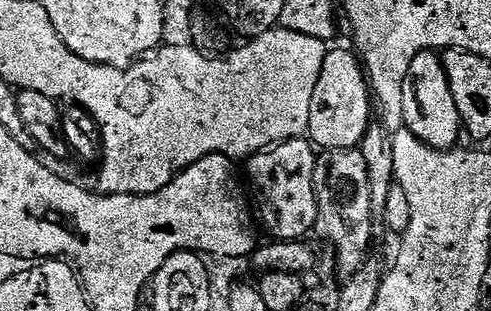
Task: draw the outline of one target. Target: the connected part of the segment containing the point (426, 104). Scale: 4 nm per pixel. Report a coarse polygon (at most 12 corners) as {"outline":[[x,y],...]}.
{"outline":[[439,52],[414,55],[399,114],[451,149],[462,122]]}

